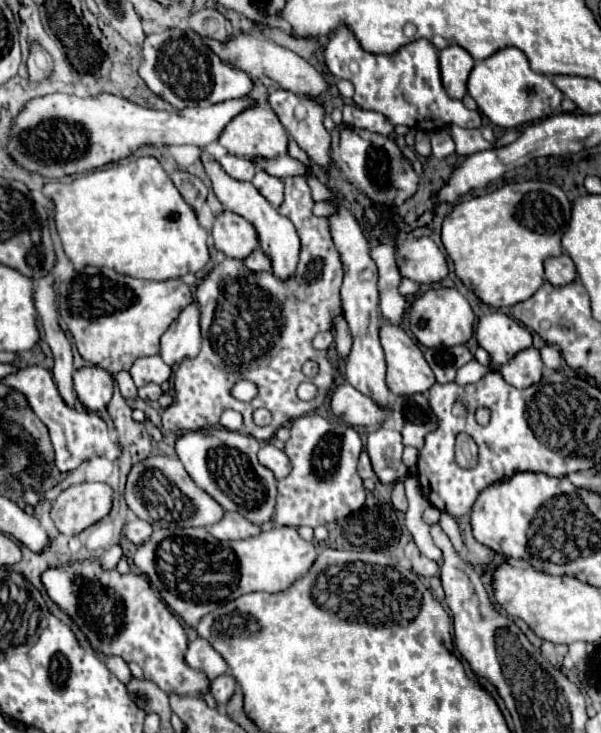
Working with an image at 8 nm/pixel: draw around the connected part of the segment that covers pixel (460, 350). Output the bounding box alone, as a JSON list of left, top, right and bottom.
[423,345,473,383]

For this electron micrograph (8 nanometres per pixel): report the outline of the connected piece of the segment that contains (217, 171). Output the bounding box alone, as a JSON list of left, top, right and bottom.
[201,153,299,277]

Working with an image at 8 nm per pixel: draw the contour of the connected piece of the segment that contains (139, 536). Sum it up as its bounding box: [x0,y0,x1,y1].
[125,519,153,545]

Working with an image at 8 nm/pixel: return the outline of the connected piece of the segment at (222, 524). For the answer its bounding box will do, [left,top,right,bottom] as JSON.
[205,513,261,539]

